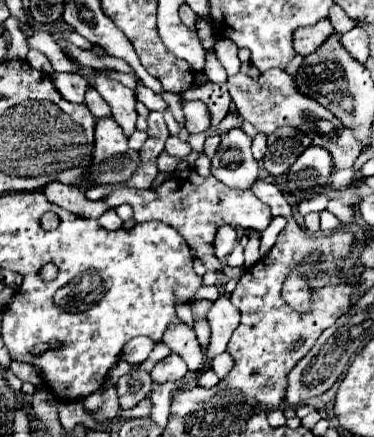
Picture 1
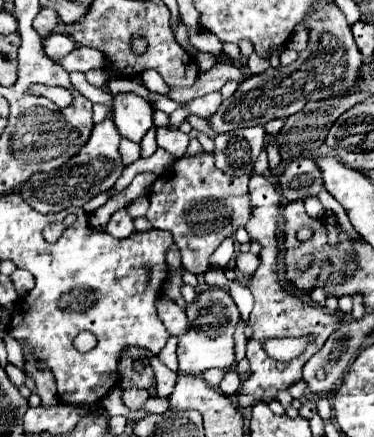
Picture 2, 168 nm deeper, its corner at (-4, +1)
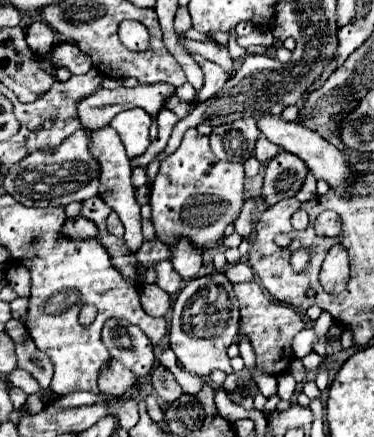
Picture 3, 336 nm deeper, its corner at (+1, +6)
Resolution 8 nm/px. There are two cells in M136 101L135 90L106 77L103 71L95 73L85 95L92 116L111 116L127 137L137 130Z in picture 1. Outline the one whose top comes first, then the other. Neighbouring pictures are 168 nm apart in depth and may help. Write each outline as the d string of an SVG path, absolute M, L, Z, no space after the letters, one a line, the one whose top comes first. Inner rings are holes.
M103 71L95 73L90 86L108 103L112 119L124 131L125 136L129 137L137 130L139 114L136 108L135 90L106 77Z
M91 86L88 88L88 91L86 91L85 106L87 106L95 119L103 116L111 116L108 103L104 101L104 98Z

